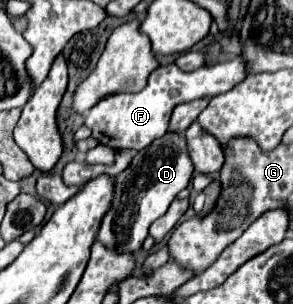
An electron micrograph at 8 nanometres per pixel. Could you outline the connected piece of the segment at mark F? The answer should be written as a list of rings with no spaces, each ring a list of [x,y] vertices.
[[[233,58],[229,62],[219,62],[215,66],[203,66],[193,72],[183,72],[175,64],[159,66],[151,72],[147,86],[135,94],[117,94],[107,96],[107,100],[99,100],[95,108],[85,116],[85,126],[91,128],[93,138],[111,146],[113,150],[143,150],[153,140],[167,132],[169,116],[175,106],[187,104],[201,96],[217,96],[231,90],[237,82],[245,78],[245,64],[241,58]]]

